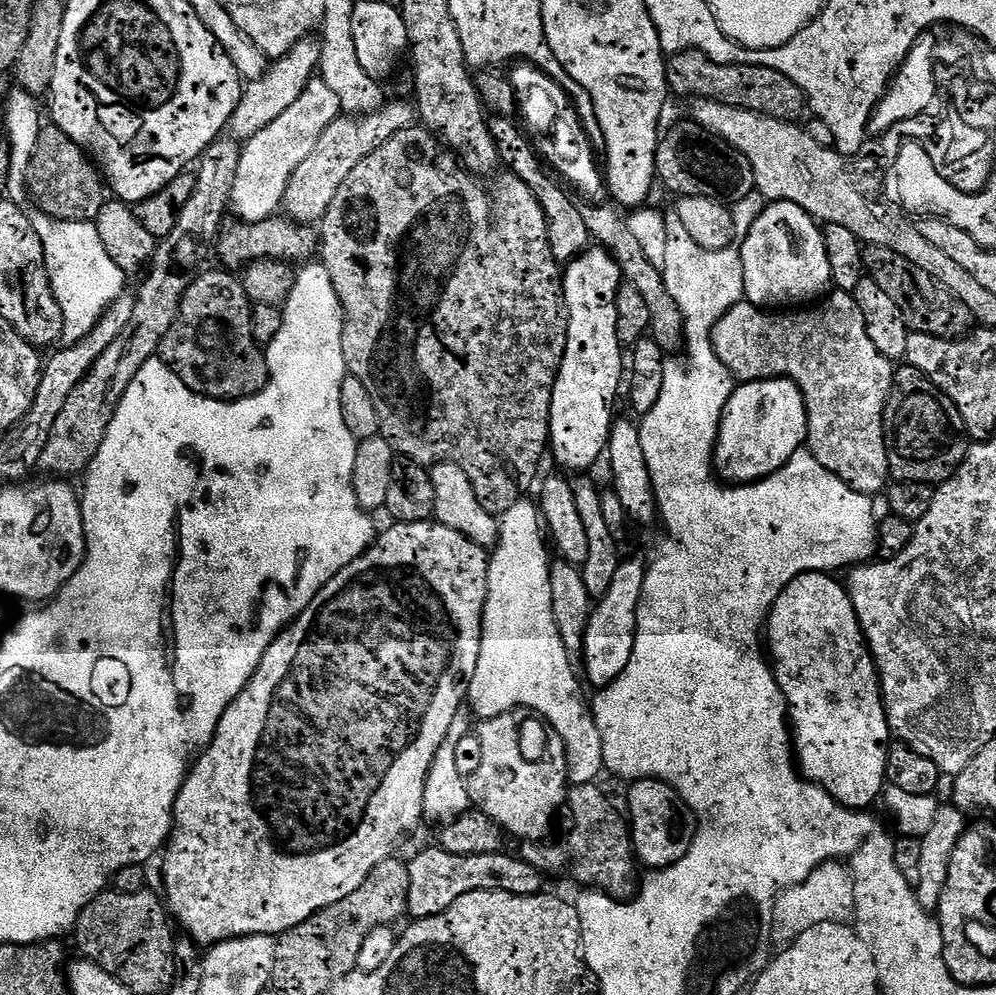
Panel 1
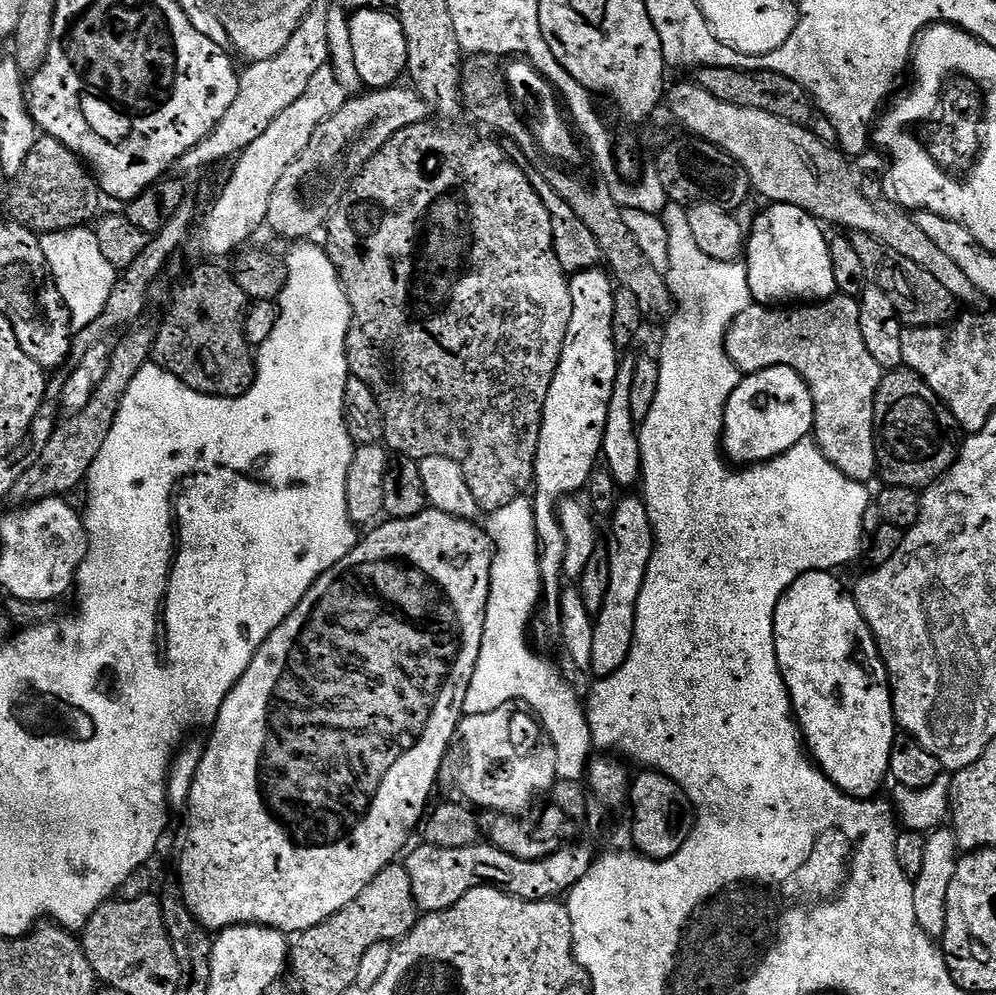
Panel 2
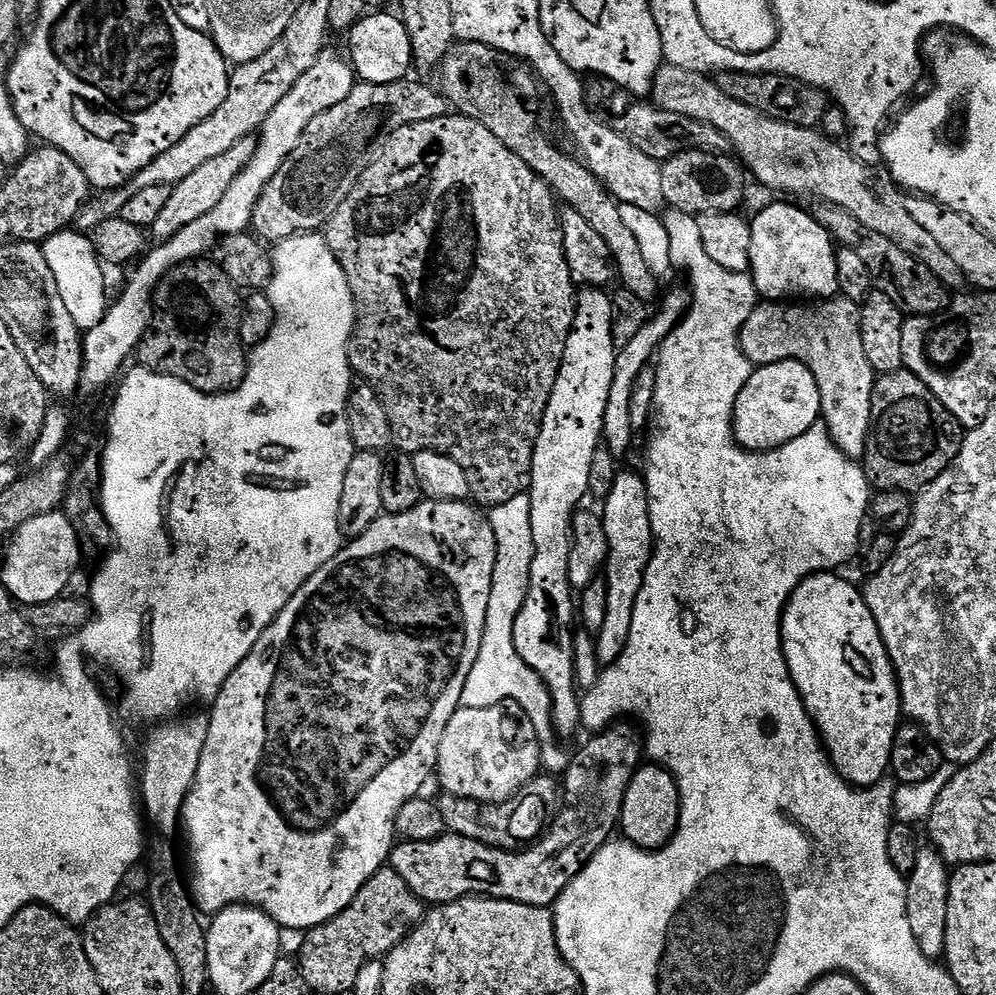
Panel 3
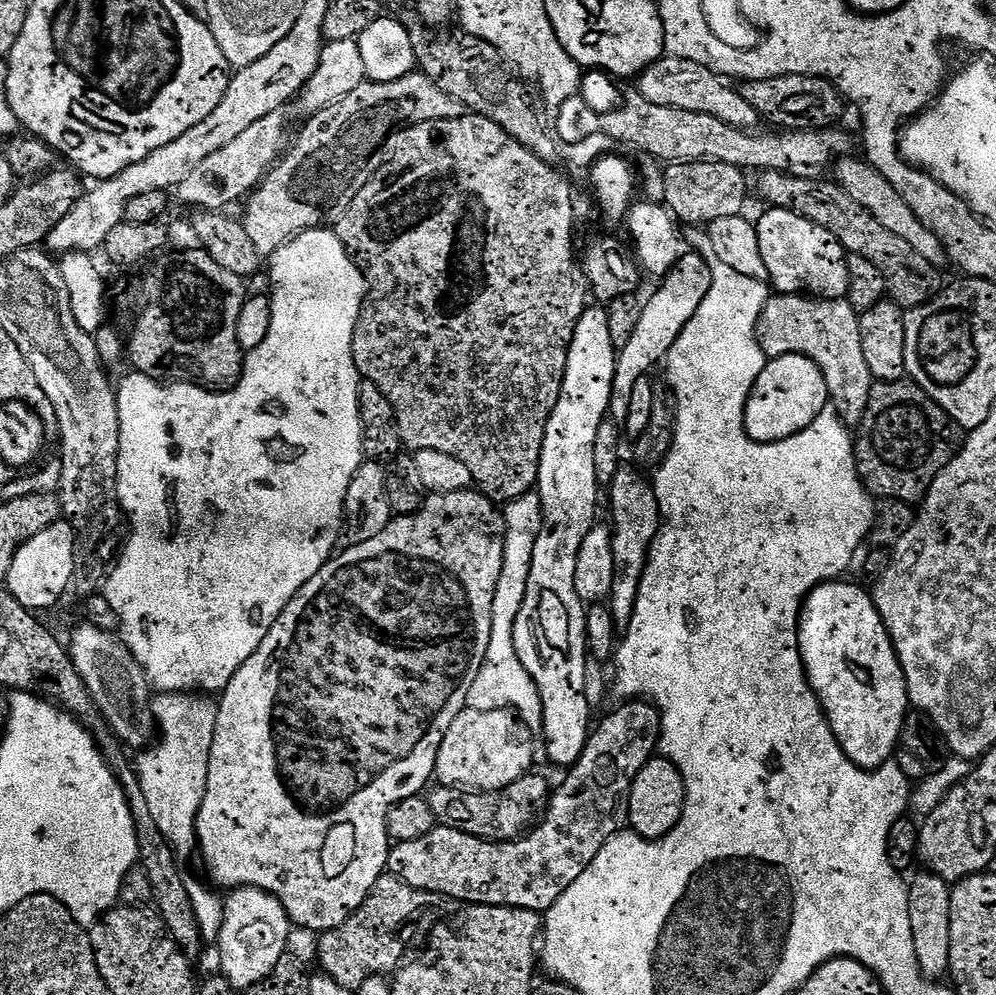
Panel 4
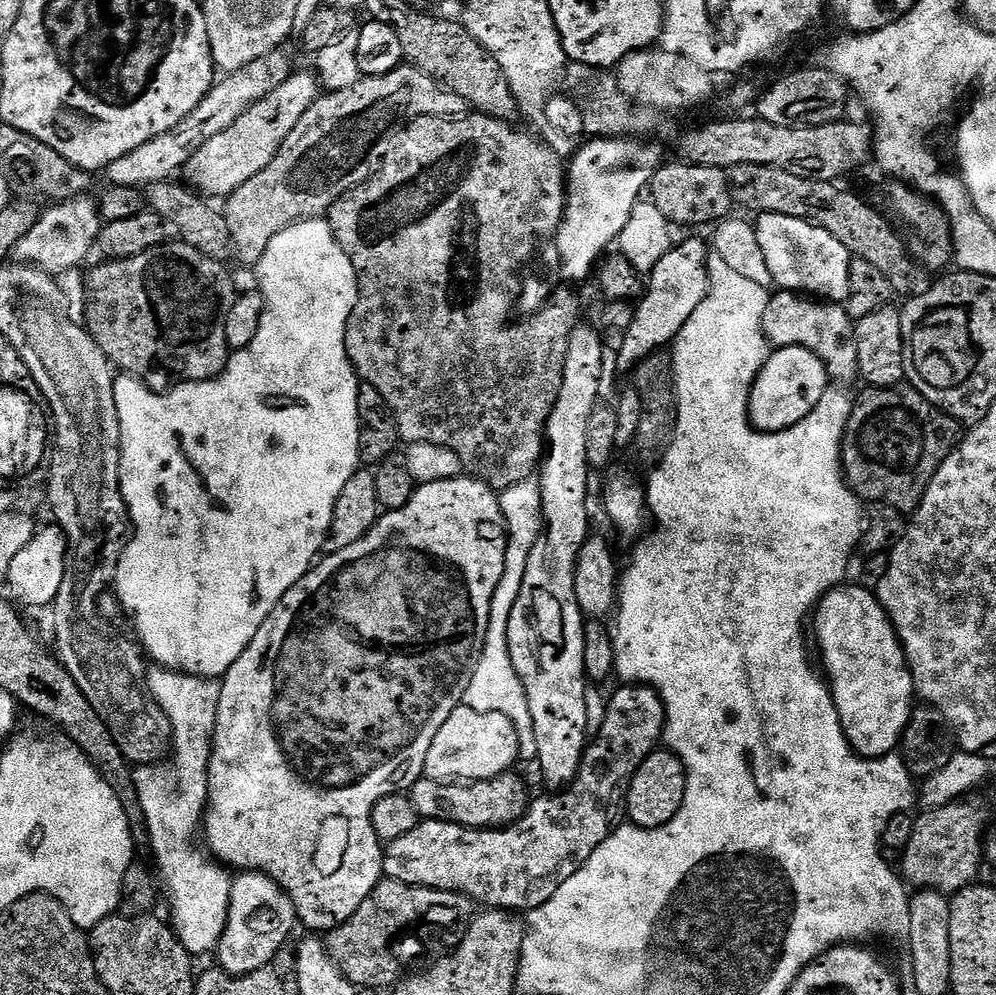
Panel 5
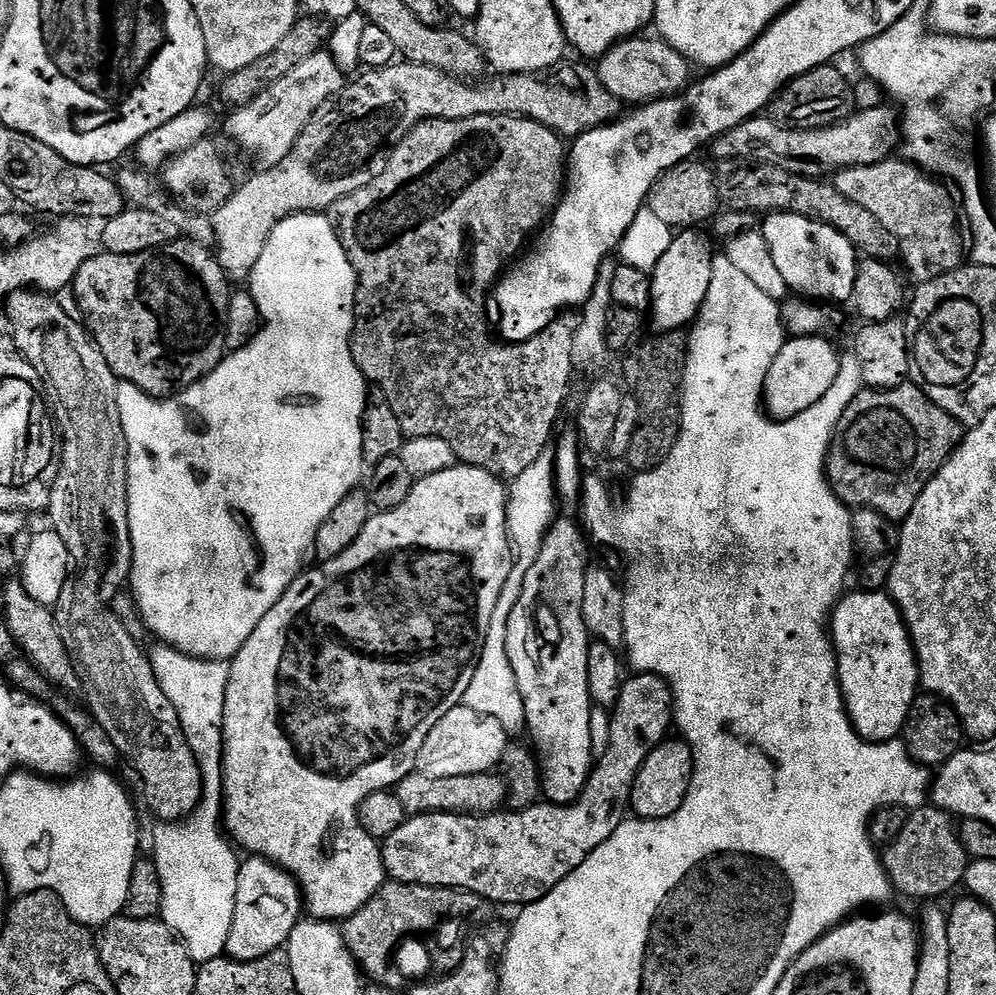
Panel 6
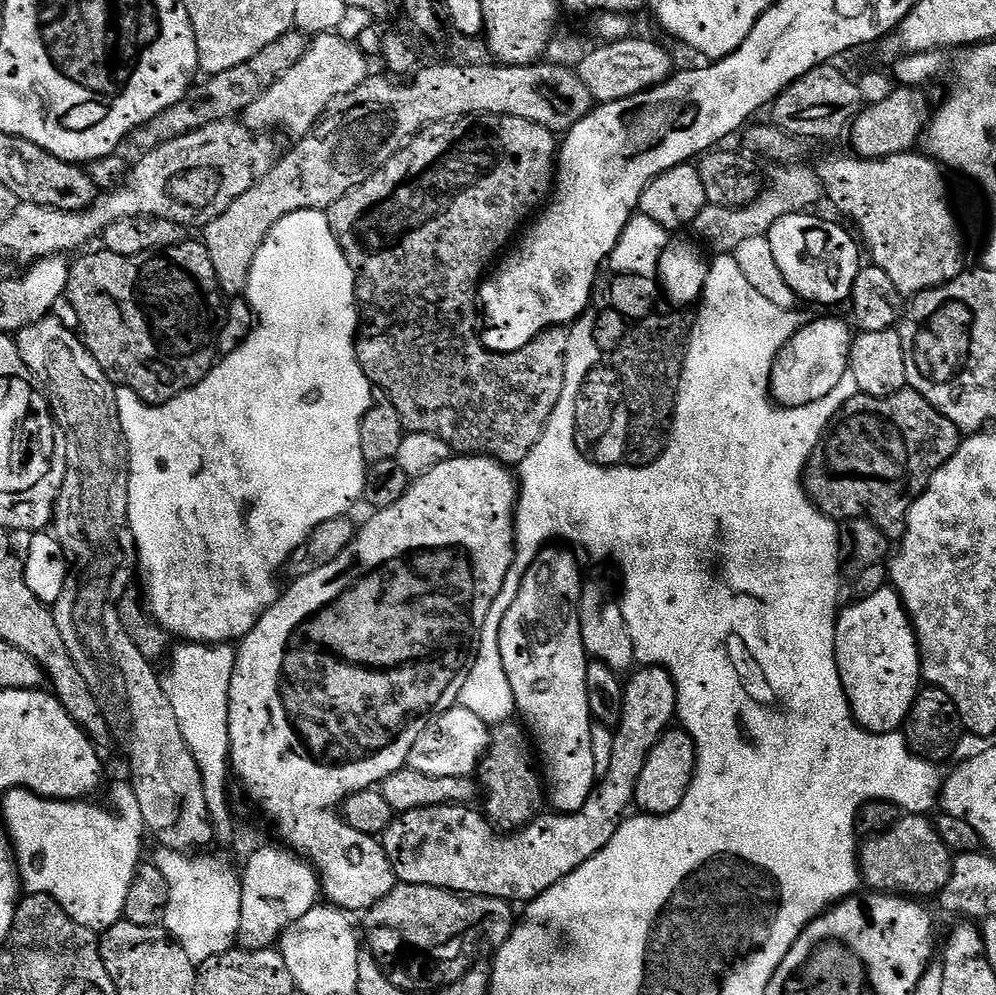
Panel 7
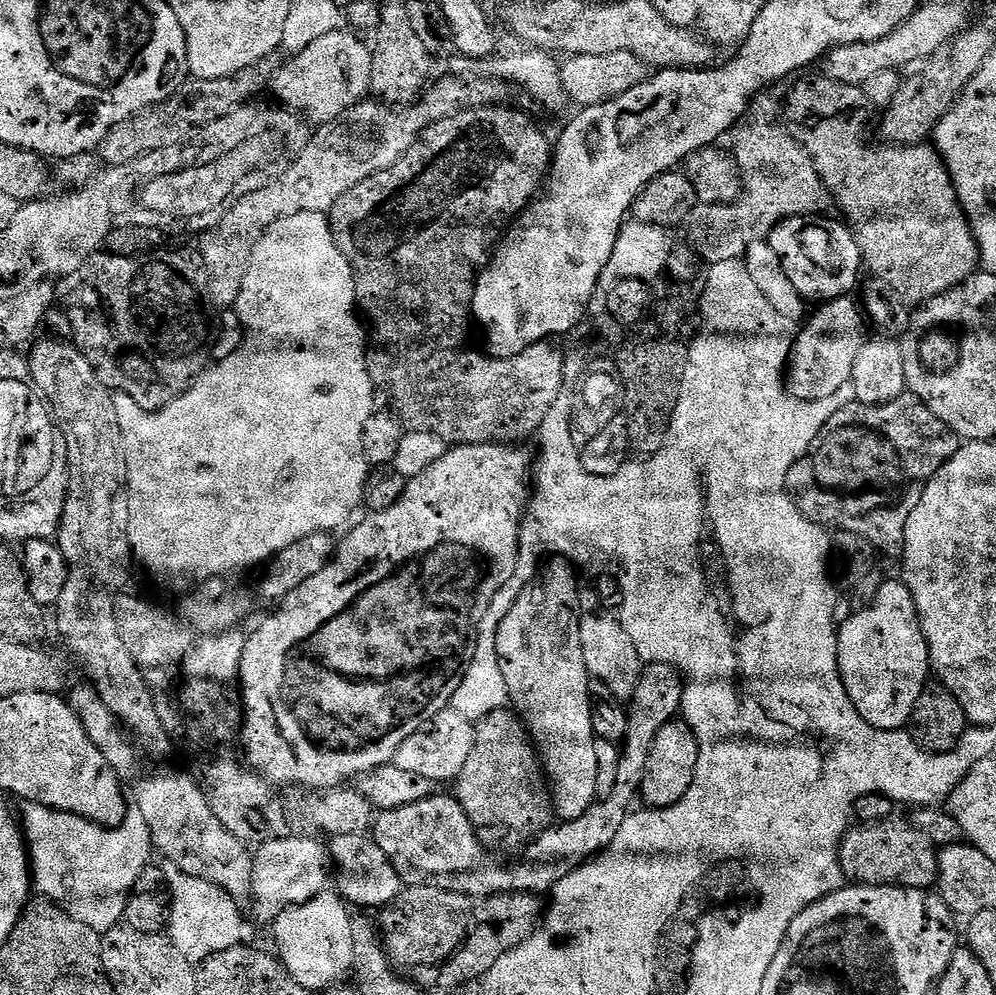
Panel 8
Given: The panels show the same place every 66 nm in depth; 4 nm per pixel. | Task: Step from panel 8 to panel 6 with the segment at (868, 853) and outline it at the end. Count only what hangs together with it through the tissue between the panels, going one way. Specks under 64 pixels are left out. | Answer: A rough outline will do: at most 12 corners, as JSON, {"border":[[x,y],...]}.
{"border":[[915,809],[882,852],[893,889],[959,889],[970,857],[953,817]]}

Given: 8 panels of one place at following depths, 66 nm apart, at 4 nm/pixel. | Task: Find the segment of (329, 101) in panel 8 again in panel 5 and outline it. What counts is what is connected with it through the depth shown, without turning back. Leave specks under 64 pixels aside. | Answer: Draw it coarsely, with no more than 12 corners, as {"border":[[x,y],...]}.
{"border":[[291,73],[192,153],[189,185],[224,200],[277,156],[319,96]]}

